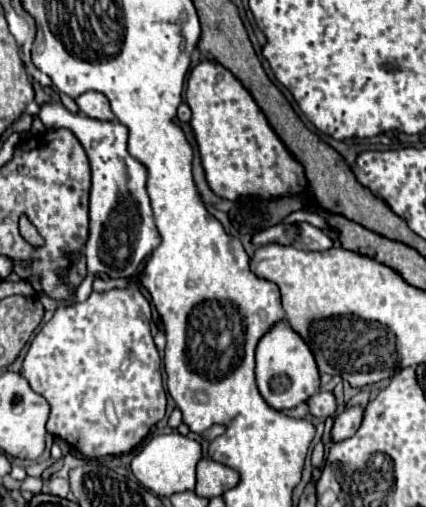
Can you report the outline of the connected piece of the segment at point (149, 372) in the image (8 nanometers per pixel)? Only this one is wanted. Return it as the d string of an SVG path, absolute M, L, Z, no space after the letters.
M135 282L125 290L91 292L81 304L57 308L29 346L21 374L33 392L41 394L51 406L47 432L77 448L85 458L121 456L135 450L151 426L165 416L167 394L161 380L161 356L153 342L149 322L151 306Z

